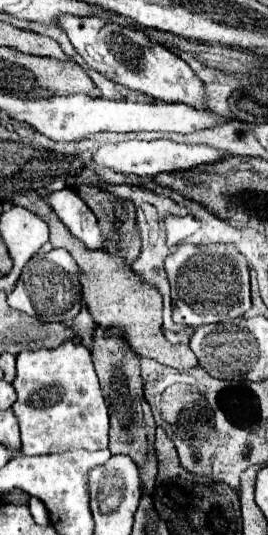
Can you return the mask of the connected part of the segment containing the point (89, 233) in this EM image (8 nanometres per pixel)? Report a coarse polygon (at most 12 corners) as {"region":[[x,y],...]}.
{"region":[[65,188],[47,198],[59,220],[87,250],[103,250],[107,236],[95,214]]}

